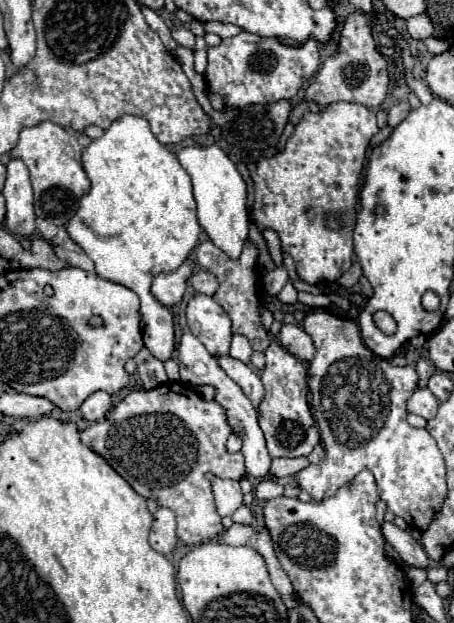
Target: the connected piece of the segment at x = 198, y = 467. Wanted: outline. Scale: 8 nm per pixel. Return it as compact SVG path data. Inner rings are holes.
M164 383L150 391L132 391L124 397L102 421L86 427L80 437L82 441L102 455L112 469L122 475L131 487L145 499L153 498L160 507L168 507L176 513L178 519L178 537L188 545L198 545L214 539L224 531L222 519L216 513L212 483L206 481L206 473L212 473L220 479L242 479L244 477L244 457L240 453L228 453L226 441L232 435L232 427L226 417L226 409L218 401L206 401L196 391L182 387L182 391L174 391L172 385ZM124 467L138 467L138 480L127 475Z

